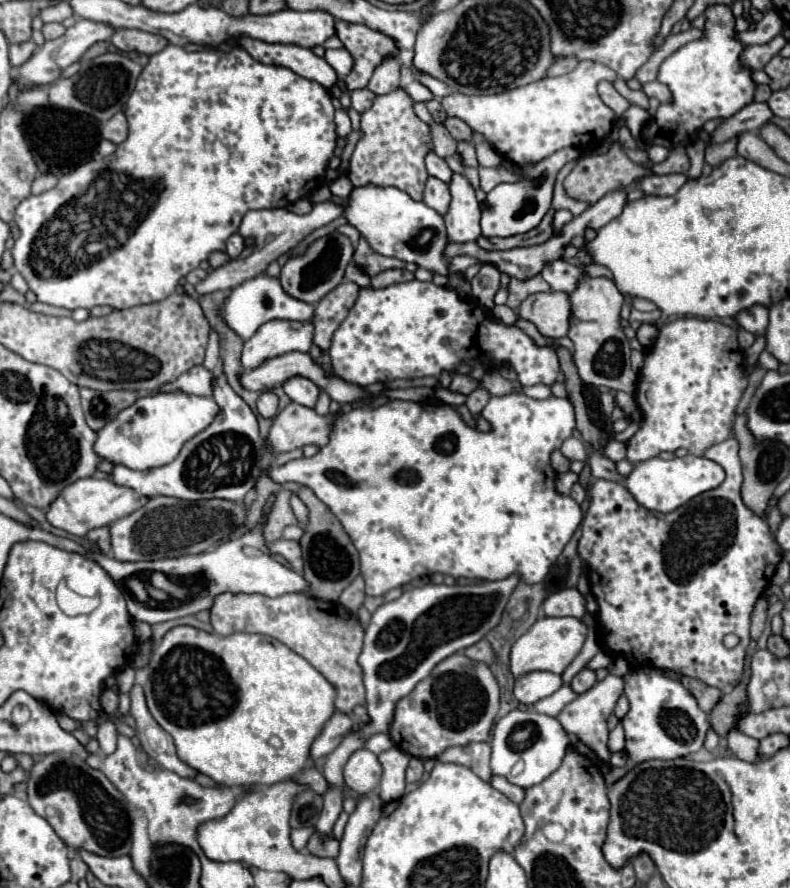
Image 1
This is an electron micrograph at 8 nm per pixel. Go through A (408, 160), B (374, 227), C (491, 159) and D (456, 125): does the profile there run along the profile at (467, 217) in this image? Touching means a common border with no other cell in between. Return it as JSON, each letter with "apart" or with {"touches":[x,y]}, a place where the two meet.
{"A":"apart","B":{"touches":[445,229]},"C":"apart","D":"apart"}

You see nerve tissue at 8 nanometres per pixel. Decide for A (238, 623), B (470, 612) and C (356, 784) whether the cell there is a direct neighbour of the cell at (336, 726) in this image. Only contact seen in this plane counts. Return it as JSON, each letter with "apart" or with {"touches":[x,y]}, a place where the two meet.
{"A":{"touches":[344,713]},"B":{"touches":[338,744]},"C":"apart"}

